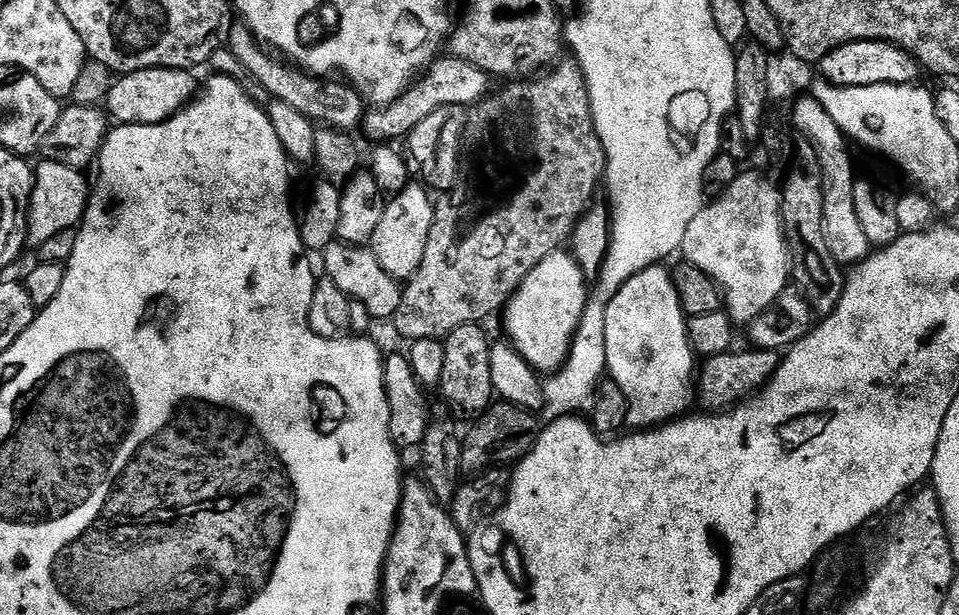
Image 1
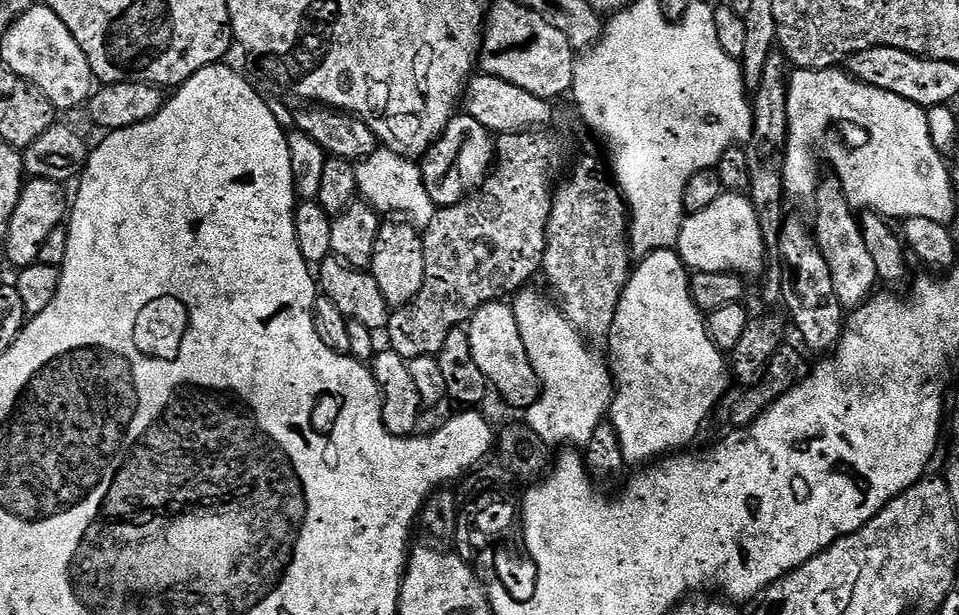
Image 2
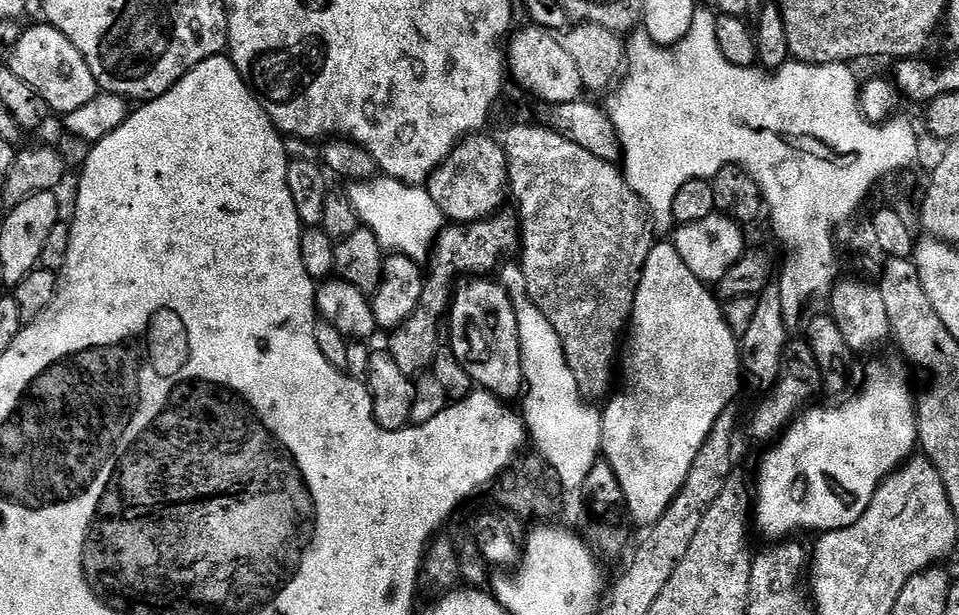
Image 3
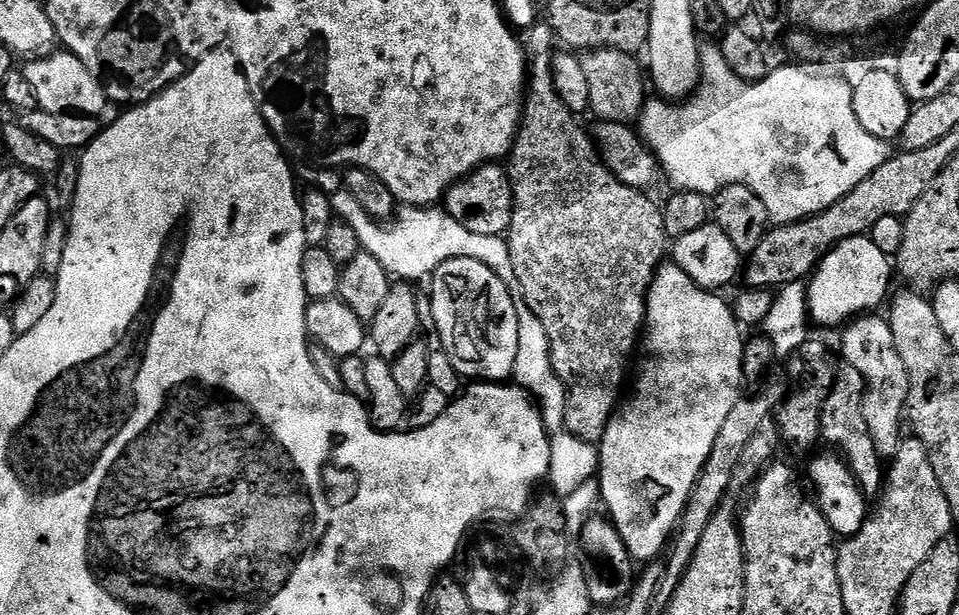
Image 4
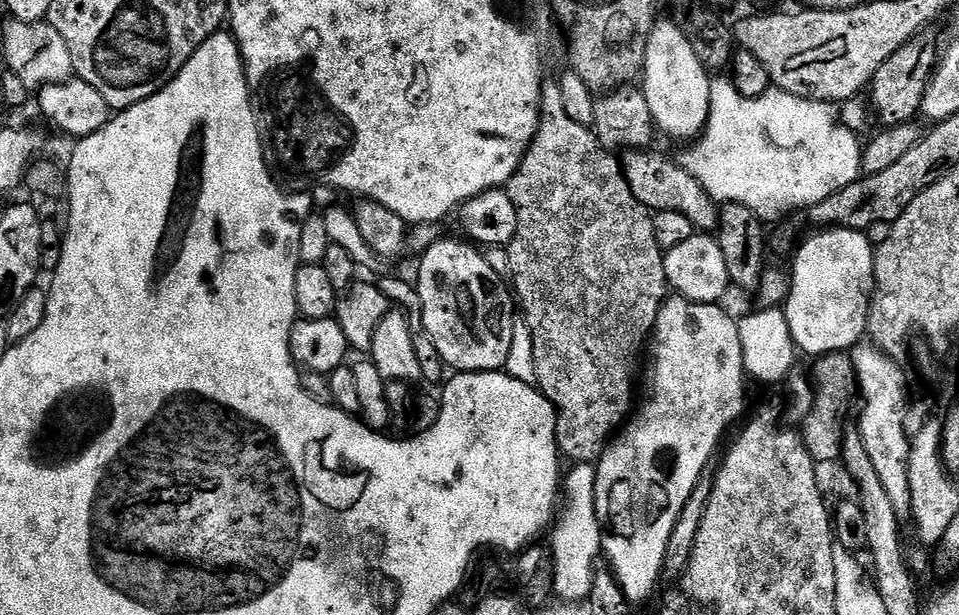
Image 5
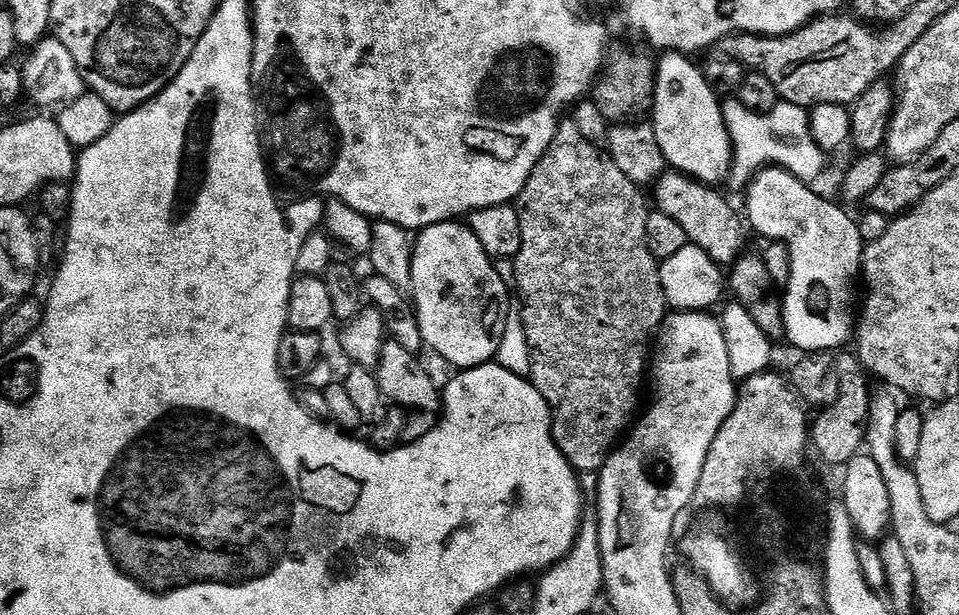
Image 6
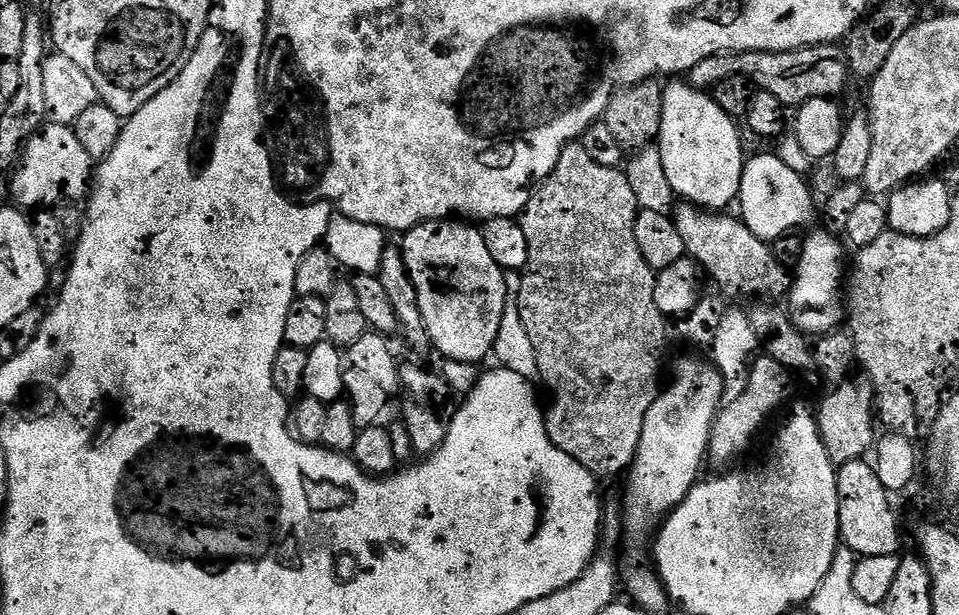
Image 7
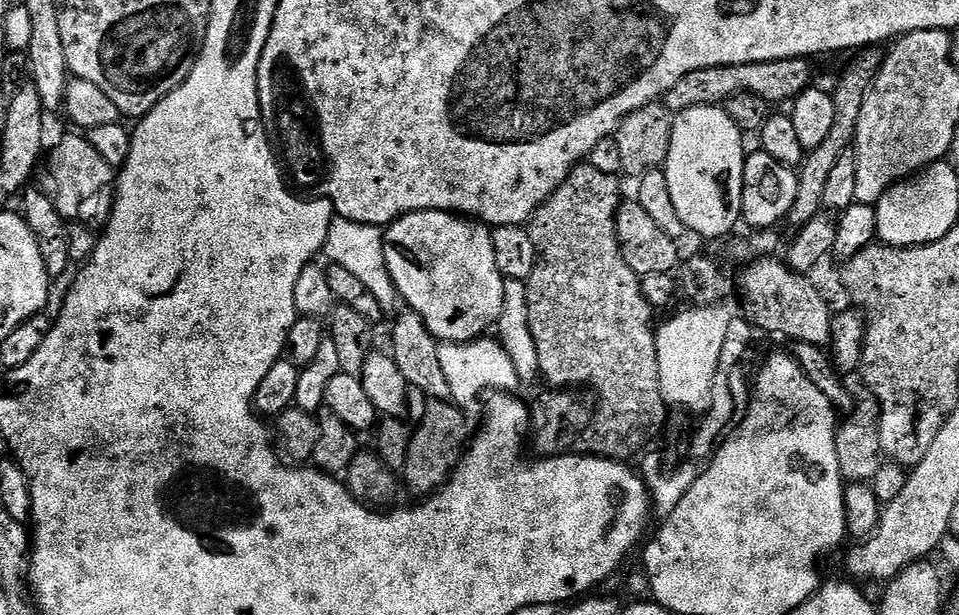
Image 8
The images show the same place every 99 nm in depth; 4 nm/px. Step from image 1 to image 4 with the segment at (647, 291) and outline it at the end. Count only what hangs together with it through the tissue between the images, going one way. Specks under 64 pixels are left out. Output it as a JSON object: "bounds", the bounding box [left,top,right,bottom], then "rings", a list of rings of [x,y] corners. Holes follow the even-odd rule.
{"bounds":[598,262,746,562],"rings":[[[665,262],[656,269],[652,278],[652,285],[648,291],[648,309],[644,315],[644,327],[642,329],[642,343],[638,348],[638,360],[640,365],[636,368],[636,381],[632,384],[632,393],[619,405],[617,411],[612,414],[612,421],[606,426],[602,438],[598,442],[600,454],[600,466],[598,469],[598,479],[600,481],[600,500],[605,504],[606,515],[618,530],[626,550],[630,553],[633,561],[652,562],[657,559],[656,555],[661,555],[665,546],[669,543],[674,529],[680,522],[680,515],[684,513],[686,502],[692,493],[694,482],[706,462],[710,458],[710,446],[714,446],[714,438],[718,438],[718,430],[722,430],[722,422],[726,422],[726,417],[730,415],[730,410],[734,410],[734,402],[740,393],[740,379],[742,378],[742,366],[744,365],[744,346],[746,343],[745,333],[742,331],[739,322],[732,315],[732,304],[724,301],[723,295],[707,288],[700,288],[674,262]]]}

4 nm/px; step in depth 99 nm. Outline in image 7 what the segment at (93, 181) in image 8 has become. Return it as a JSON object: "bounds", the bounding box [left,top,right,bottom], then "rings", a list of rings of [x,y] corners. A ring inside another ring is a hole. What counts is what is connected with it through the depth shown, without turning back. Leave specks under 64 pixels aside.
{"bounds":[10,122,94,210],"rings":[[[48,122],[24,145],[22,163],[12,174],[13,176],[10,176],[11,199],[21,209],[44,210],[61,201],[83,201],[92,187],[94,162],[90,154],[86,154],[82,142],[78,142],[75,127]]]}

